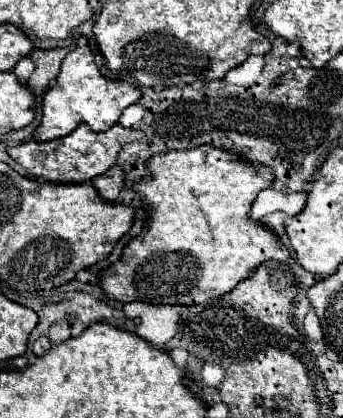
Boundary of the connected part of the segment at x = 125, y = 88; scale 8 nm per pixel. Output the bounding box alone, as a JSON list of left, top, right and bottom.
[34,37,142,141]

